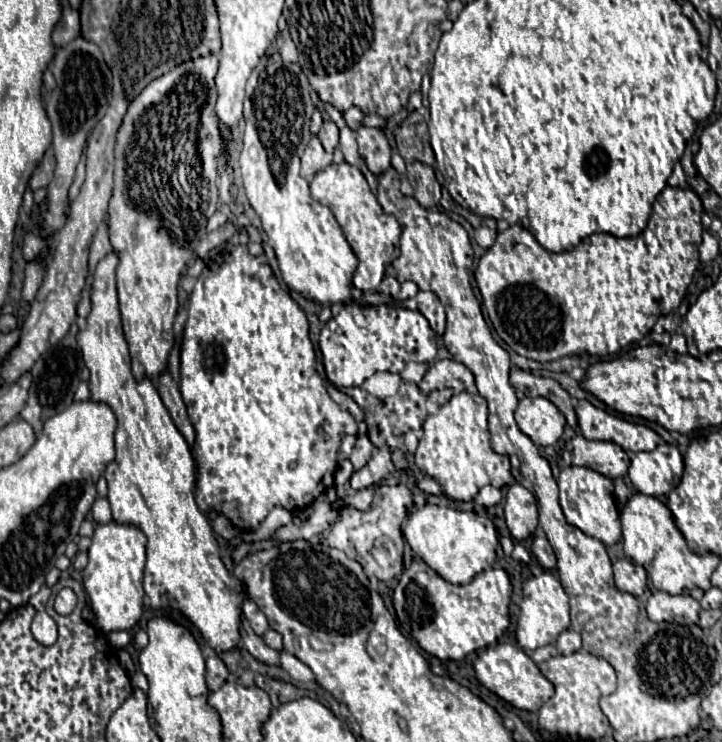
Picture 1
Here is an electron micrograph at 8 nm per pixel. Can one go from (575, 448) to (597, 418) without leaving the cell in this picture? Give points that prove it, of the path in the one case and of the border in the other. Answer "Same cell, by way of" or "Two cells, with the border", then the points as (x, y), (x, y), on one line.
Two cells, with the border (579, 433), (589, 440), (613, 441), (631, 454)

